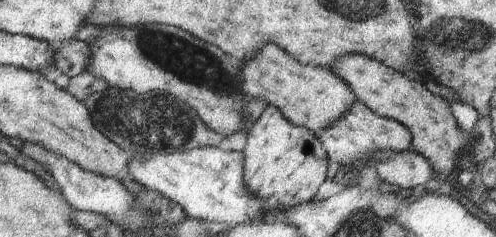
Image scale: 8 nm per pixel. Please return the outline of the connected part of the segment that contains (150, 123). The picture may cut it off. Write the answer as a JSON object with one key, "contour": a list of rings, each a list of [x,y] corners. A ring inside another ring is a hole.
{"contour":[[[83,71],[69,82],[66,91],[83,104],[89,98],[89,114],[95,128],[130,155],[152,152],[187,152],[197,147],[217,147],[224,151],[242,151],[246,128],[222,135],[209,128],[186,102],[164,92],[136,93],[108,87],[101,79]]]}

